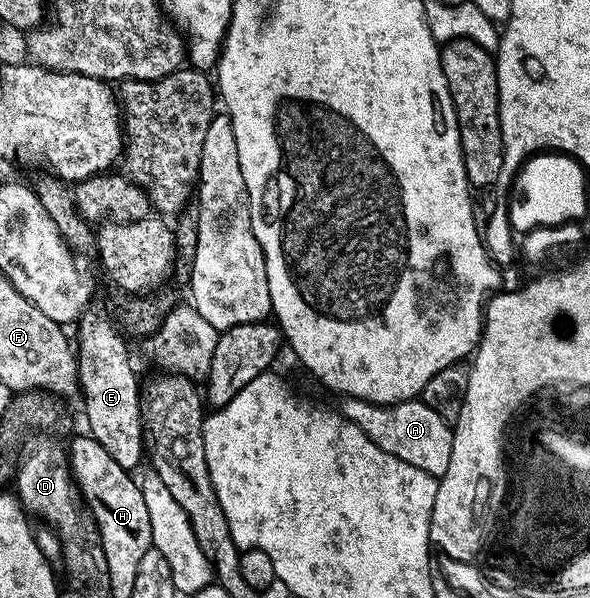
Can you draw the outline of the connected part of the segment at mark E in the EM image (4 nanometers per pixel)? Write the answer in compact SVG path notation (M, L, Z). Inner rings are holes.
M95 308L87 309L86 313L83 314L82 317L79 318L76 323L76 329L78 329L78 342L76 338L76 357L78 359L78 383L80 385L81 397L83 396L86 397L86 422L88 425L90 425L90 430L88 430L88 434L89 434L89 437L95 438L101 444L101 446L104 448L104 452L108 452L108 456L112 456L112 460L116 460L116 464L120 464L120 468L124 468L125 470L134 472L134 471L137 471L136 469L137 466L140 465L141 462L144 462L144 443L142 440L142 400L143 400L144 394L143 394L143 391L140 389L140 382L138 386L138 374L136 371L134 371L133 364L130 363L130 350L128 347L126 347L126 343L128 343L127 339L123 337L123 335L120 333L119 327L114 324L109 313L103 312L103 314L101 314L100 311L94 310L94 309Z

